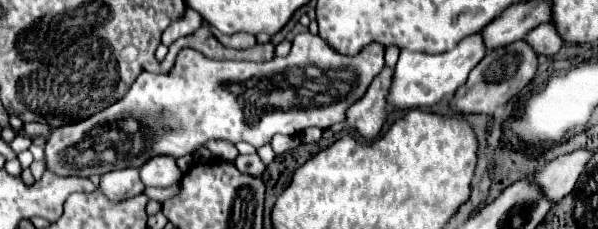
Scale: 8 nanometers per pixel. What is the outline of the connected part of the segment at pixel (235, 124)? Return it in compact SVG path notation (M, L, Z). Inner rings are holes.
M310 32L298 34L294 38L288 56L272 58L270 62L216 62L208 60L196 50L186 48L178 54L176 66L170 74L142 72L128 94L116 104L88 116L86 120L54 128L44 148L46 170L58 176L88 178L92 174L102 176L110 170L120 168L140 168L154 154L170 154L176 158L192 154L210 138L224 138L234 144L244 140L254 148L260 148L268 144L274 134L294 136L310 126L326 130L344 120L346 108L362 98L362 94L376 78L376 74L382 72L382 68L384 48L380 44L364 48L358 56L342 56L334 54L334 50L320 36L314 36ZM130 120L134 120L136 126L132 126L132 132L124 132L124 126ZM132 138L138 142L138 146L132 146Z

